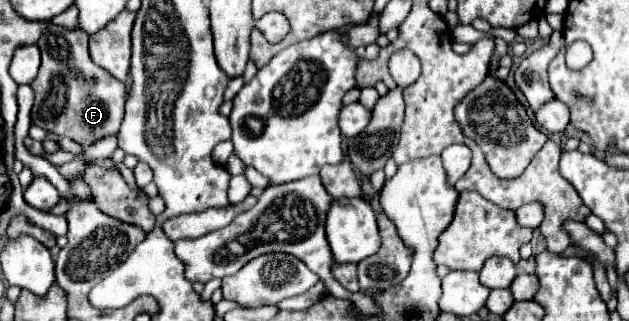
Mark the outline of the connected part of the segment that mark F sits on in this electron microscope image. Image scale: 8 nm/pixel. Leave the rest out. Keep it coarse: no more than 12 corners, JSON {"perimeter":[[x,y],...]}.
{"perimeter":[[48,25],[32,125],[80,145],[118,133],[124,83],[82,29]]}

